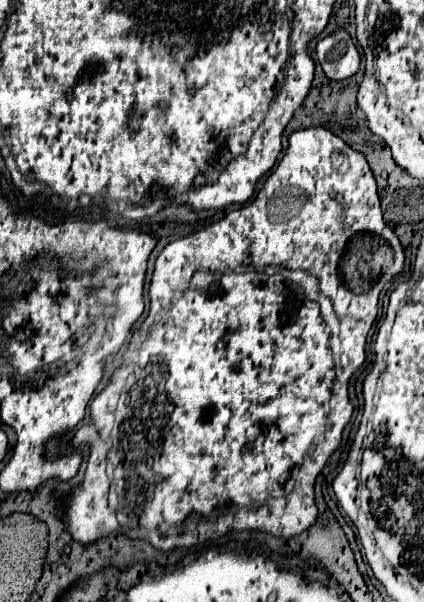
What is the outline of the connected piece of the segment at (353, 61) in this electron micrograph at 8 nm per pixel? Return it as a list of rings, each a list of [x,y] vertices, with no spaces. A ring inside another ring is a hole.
[[[334,31],[316,45],[316,57],[328,79],[342,81],[358,73],[360,55],[346,31]]]

